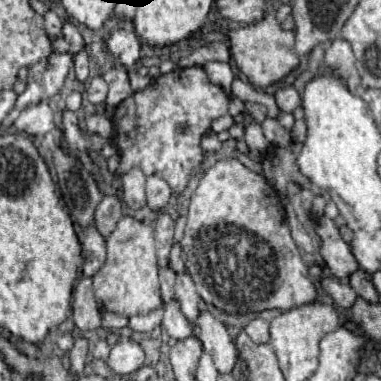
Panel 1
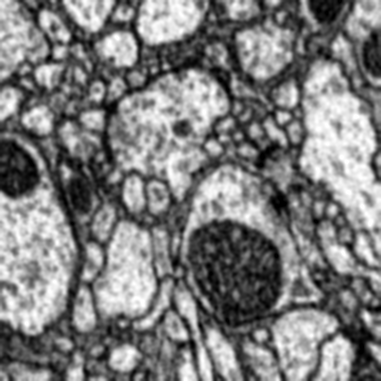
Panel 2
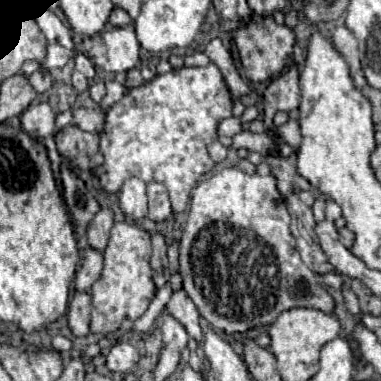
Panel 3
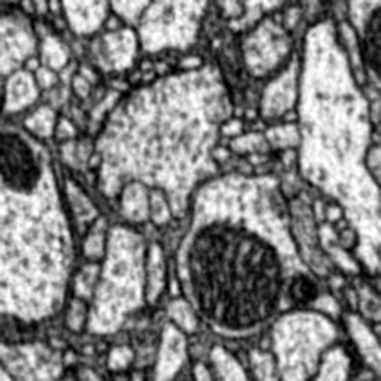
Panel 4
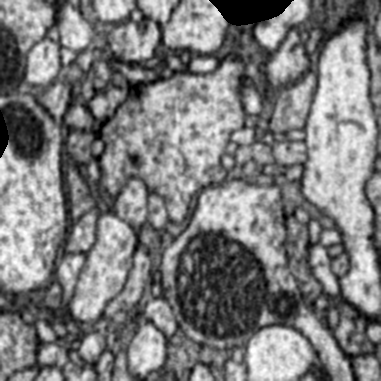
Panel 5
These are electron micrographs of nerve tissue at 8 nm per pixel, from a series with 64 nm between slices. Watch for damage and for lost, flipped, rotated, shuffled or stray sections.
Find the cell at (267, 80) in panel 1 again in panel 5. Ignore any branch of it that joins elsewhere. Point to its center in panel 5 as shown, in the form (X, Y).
(287, 65)

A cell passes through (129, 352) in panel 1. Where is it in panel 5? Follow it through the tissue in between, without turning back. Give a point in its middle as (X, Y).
(93, 345)

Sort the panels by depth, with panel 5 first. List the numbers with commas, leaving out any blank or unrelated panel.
5, 4, 3, 2, 1

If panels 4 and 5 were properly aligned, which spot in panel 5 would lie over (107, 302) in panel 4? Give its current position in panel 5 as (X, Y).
(91, 288)

